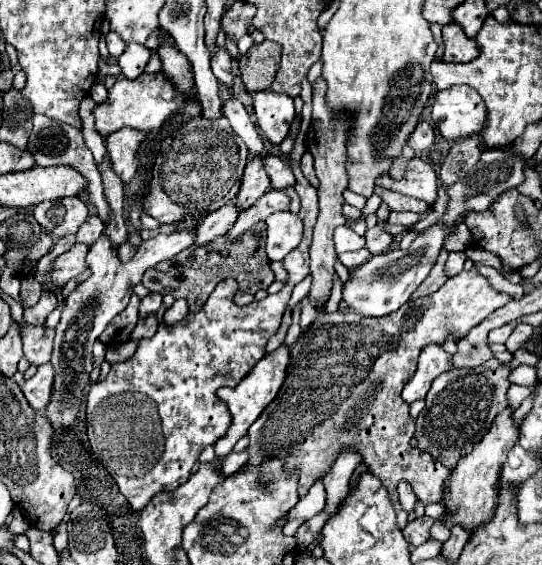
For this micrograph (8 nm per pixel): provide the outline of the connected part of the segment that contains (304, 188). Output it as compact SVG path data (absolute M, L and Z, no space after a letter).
M306 78L302 81L299 96L304 102L302 122L289 156L296 179L296 193L302 199L302 207L298 215L304 221L304 237L296 247L296 251L292 251L284 259L284 265L288 269L286 287L280 293L268 295L262 301L254 301L250 305L238 307L234 303L234 295L238 291L236 279L232 277L222 279L198 313L188 313L182 321L174 325L160 321L156 335L152 339L142 339L132 359L124 363L114 363L103 382L91 385L88 393L88 409L86 409L86 417L88 417L86 441L78 443L80 439L76 435L76 427L72 427L66 433L60 433L54 439L56 441L54 457L66 471L70 471L76 477L76 485L78 489L82 489L82 501L96 501L98 505L102 505L106 501L124 499L130 503L134 511L140 511L142 507L148 505L148 501L156 493L172 491L182 483L186 483L194 463L198 461L200 451L208 445L214 445L216 439L224 437L224 433L228 431L230 411L228 405L216 395L216 391L220 387L236 387L252 371L252 367L266 355L266 343L280 327L282 313L286 309L293 288L308 275L308 265L310 265L308 247L311 245L312 229L318 217L318 195L316 189L302 177L300 170L301 157L307 151L306 139L312 120L312 86Z

